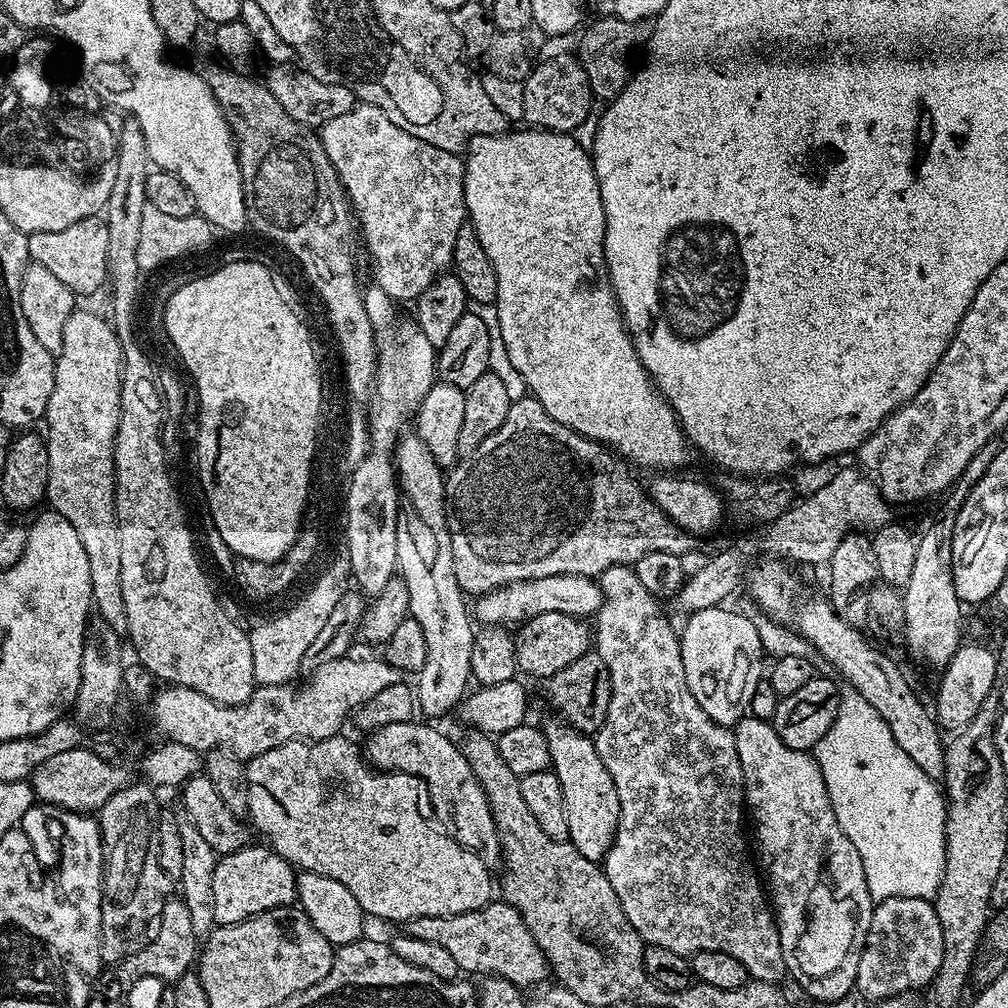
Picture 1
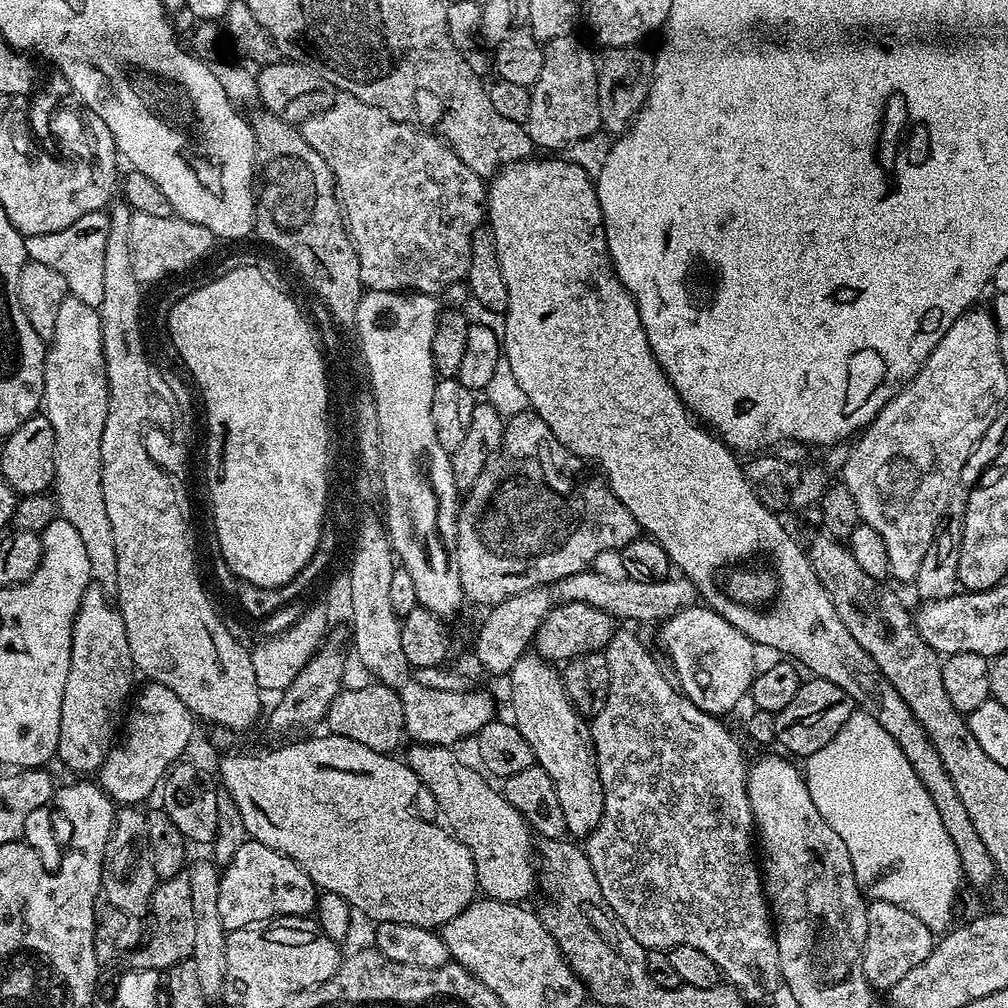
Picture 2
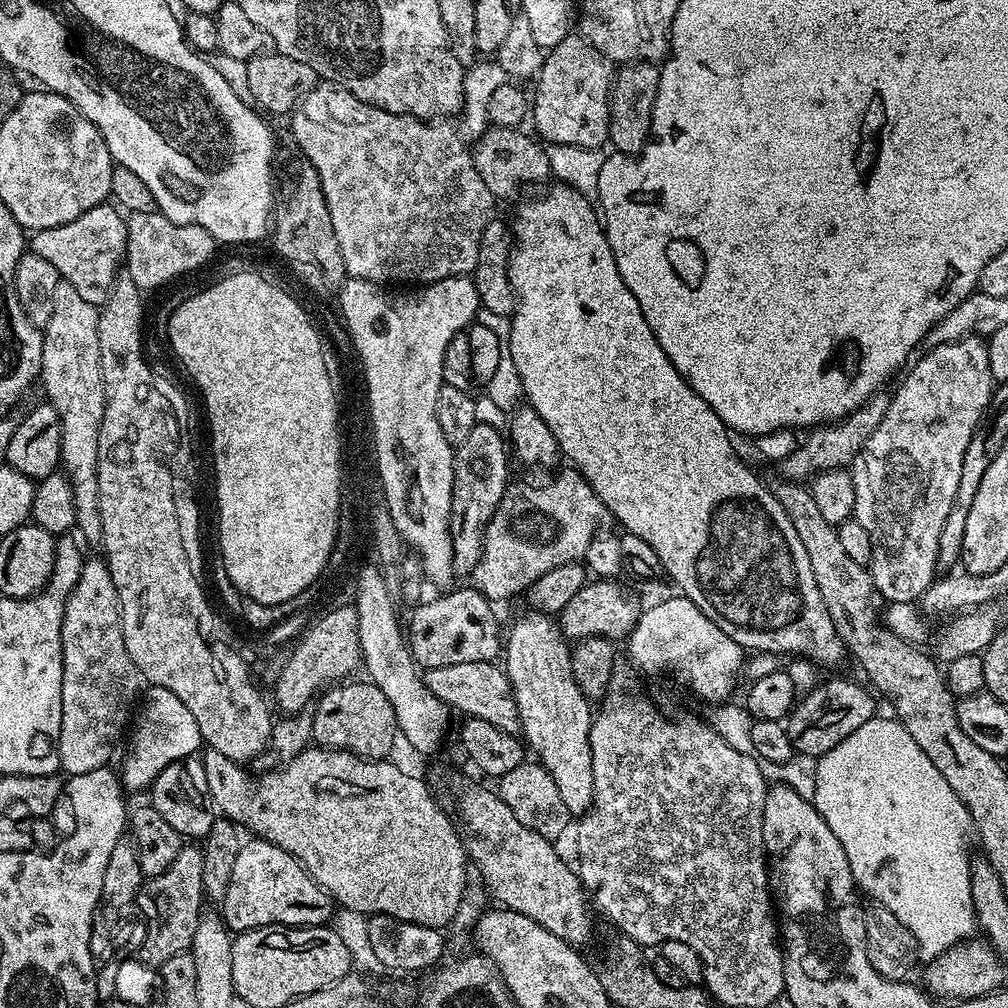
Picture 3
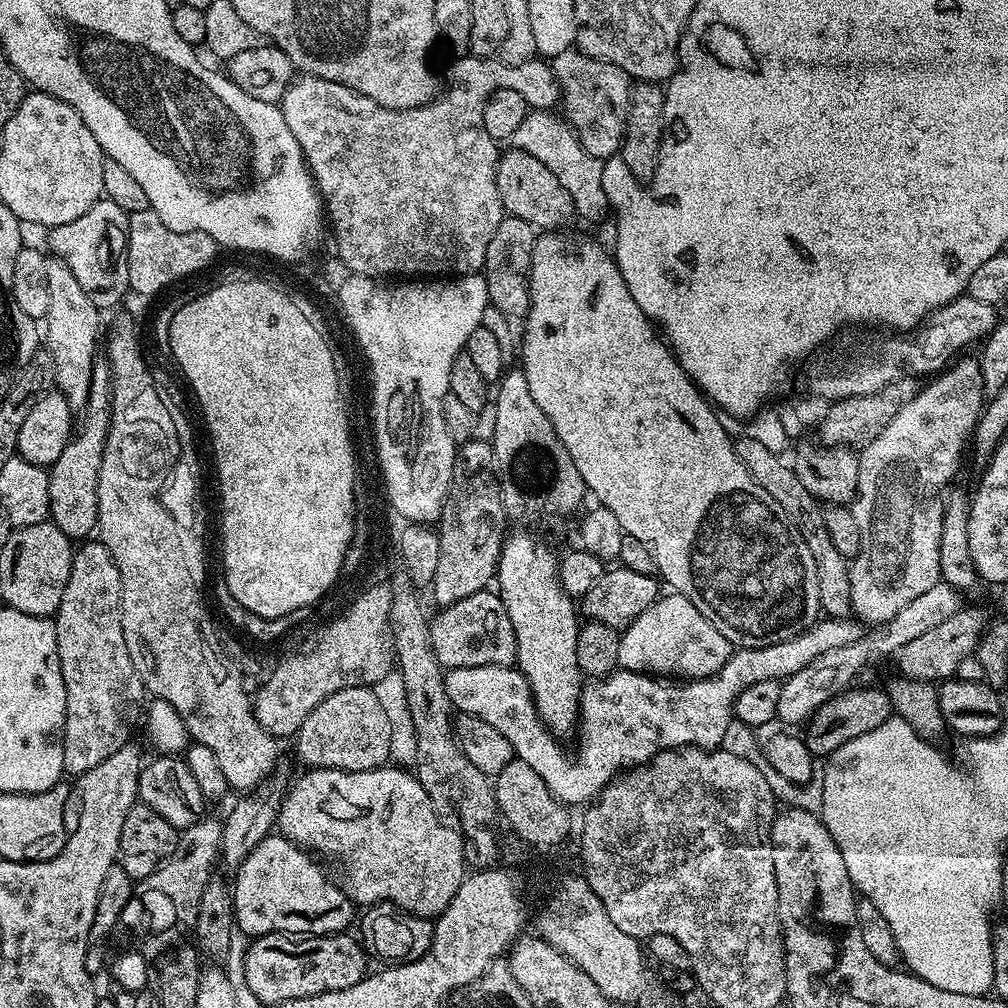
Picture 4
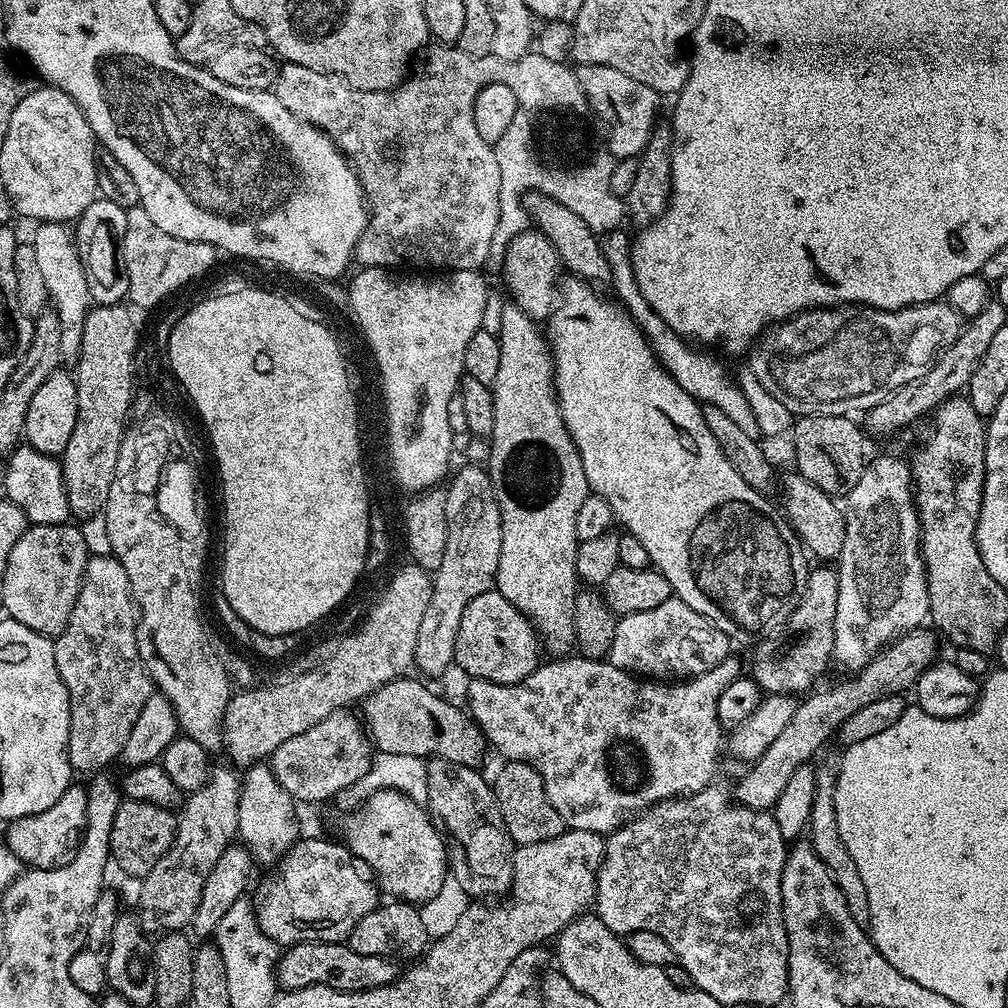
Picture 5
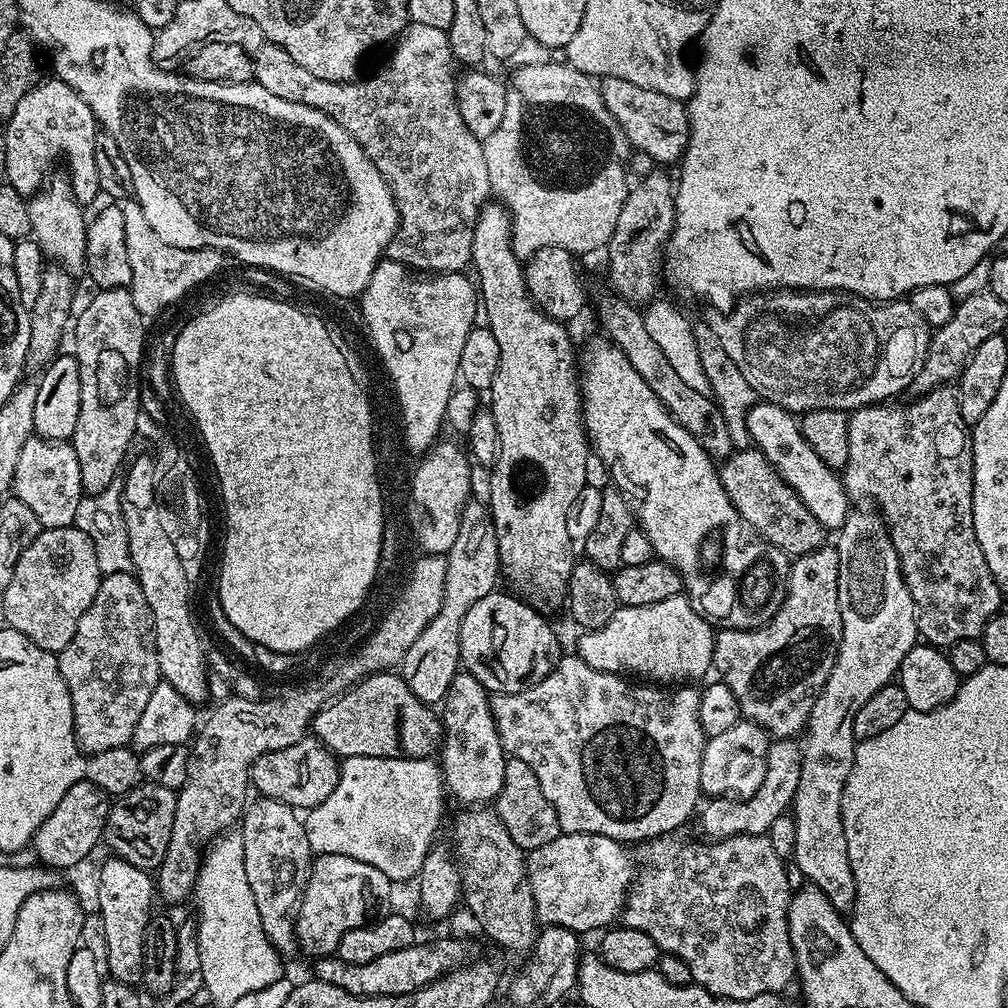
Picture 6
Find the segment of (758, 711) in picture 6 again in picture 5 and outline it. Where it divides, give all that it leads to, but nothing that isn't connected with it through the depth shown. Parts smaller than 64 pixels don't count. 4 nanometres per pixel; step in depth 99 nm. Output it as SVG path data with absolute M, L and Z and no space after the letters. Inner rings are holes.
M816 566L809 571L808 588L800 604L790 614L783 628L775 636L759 641L752 656L751 679L768 694L804 694L812 683L833 663L834 618L838 606L837 569L832 566ZM820 567L820 568L816 568ZM809 687L809 688L808 688ZM808 688L808 689L807 689Z

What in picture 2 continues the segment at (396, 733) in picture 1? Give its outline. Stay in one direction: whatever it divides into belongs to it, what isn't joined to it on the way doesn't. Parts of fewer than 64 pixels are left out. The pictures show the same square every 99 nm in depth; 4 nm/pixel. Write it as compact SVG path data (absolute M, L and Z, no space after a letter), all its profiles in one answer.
M443 744L411 745L413 748L406 755L406 763L410 770L419 778L421 785L436 799L440 812L444 815L443 823L447 825L453 836L461 840L467 848L471 848L476 871L476 883L479 891L489 900L507 900L509 902L527 901L527 896L537 891L538 864L534 859L534 836L529 826L506 802L503 791L499 787L491 788L489 777L483 771L471 768L464 760L455 756L451 747Z

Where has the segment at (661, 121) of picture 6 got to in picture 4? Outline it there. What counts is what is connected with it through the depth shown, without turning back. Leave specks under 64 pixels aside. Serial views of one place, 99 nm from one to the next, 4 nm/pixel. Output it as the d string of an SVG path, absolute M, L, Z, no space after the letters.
M576 46L551 57L550 63L556 76L556 88L564 99L563 115L576 132L576 139L601 162L615 157L624 139L624 123L628 120L629 76L610 62L590 58Z

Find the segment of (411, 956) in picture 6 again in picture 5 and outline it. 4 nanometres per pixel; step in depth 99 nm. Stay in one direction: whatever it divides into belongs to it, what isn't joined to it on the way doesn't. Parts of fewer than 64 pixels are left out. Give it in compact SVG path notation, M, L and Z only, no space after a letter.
M347 943L293 944L283 949L276 962L276 982L281 989L291 990L325 984L343 992L365 992L393 984L398 975L397 961L390 956L354 954Z

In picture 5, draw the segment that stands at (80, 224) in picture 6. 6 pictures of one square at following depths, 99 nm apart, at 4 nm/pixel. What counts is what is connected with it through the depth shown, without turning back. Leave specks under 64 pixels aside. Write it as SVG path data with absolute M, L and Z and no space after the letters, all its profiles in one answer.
M67 223L45 224L40 228L30 242L34 246L34 255L46 282L49 301L54 305L58 314L58 326L62 328L62 354L65 361L75 361L82 346L82 330L90 311L90 297L86 286L86 270L82 270L80 255L76 249L76 238L73 229Z

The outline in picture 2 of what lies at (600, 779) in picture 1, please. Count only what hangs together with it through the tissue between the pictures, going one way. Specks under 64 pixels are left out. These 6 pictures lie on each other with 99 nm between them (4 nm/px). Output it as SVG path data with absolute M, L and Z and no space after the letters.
M535 654L521 656L511 670L512 712L517 730L530 742L536 764L554 782L558 790L558 803L566 818L567 835L584 838L602 822L604 813L604 787L596 765L596 751L592 745L589 721L572 705L564 692L561 673L549 661Z

